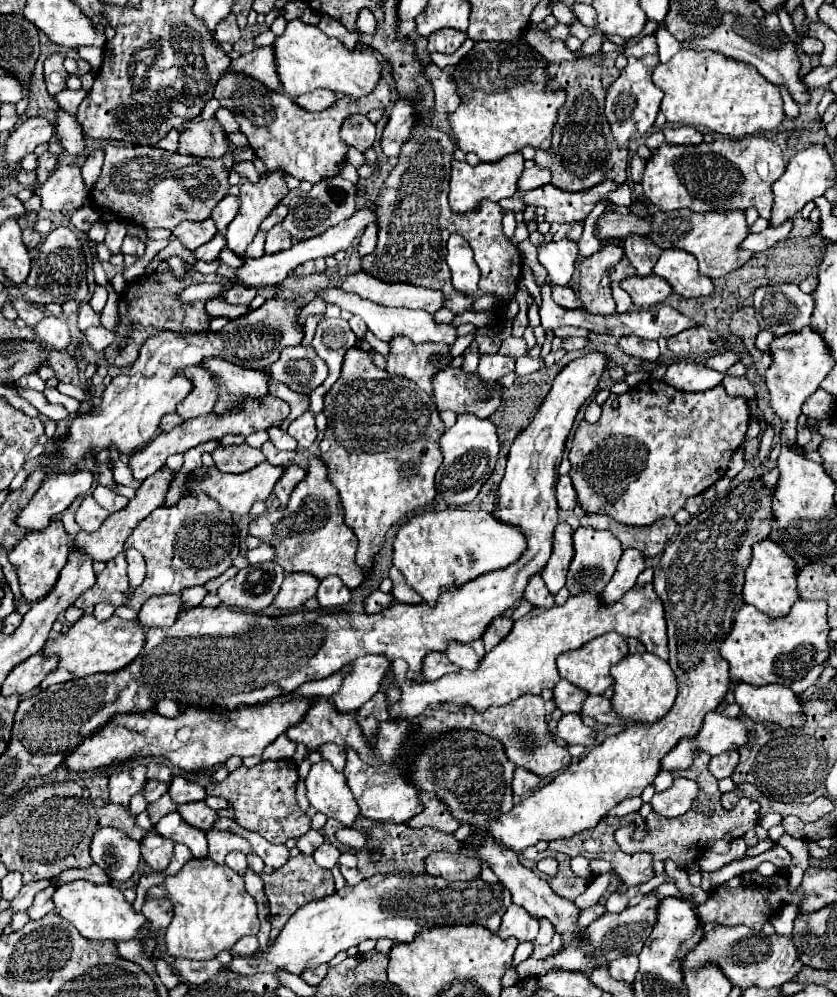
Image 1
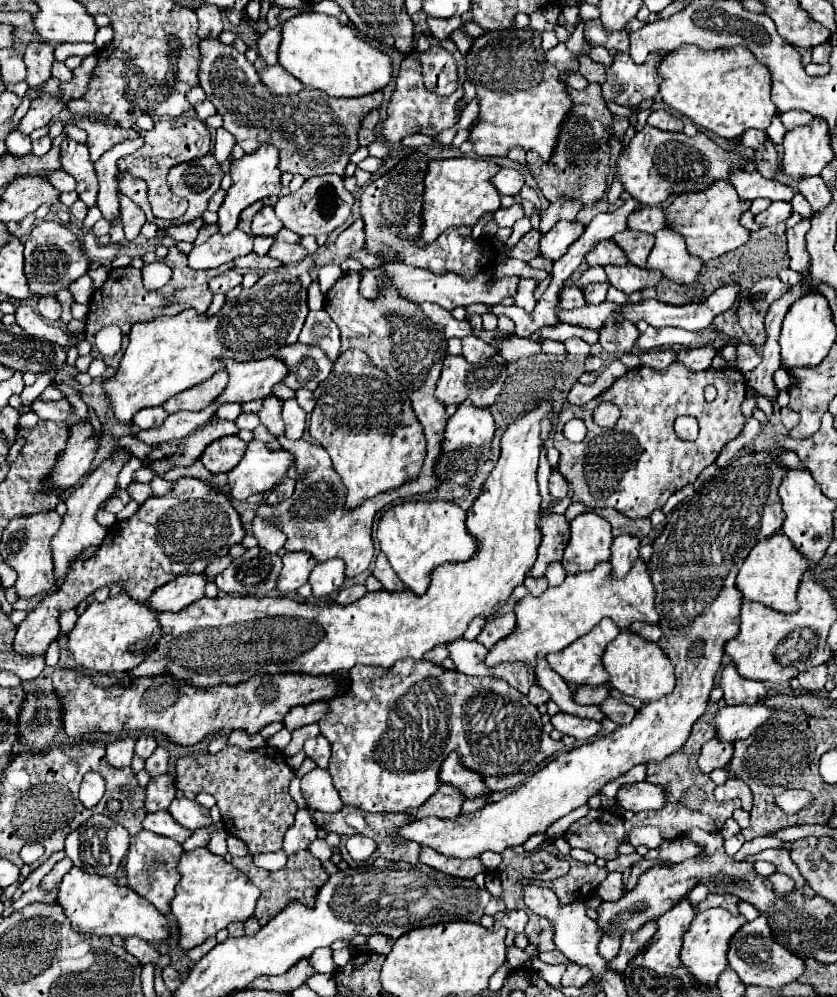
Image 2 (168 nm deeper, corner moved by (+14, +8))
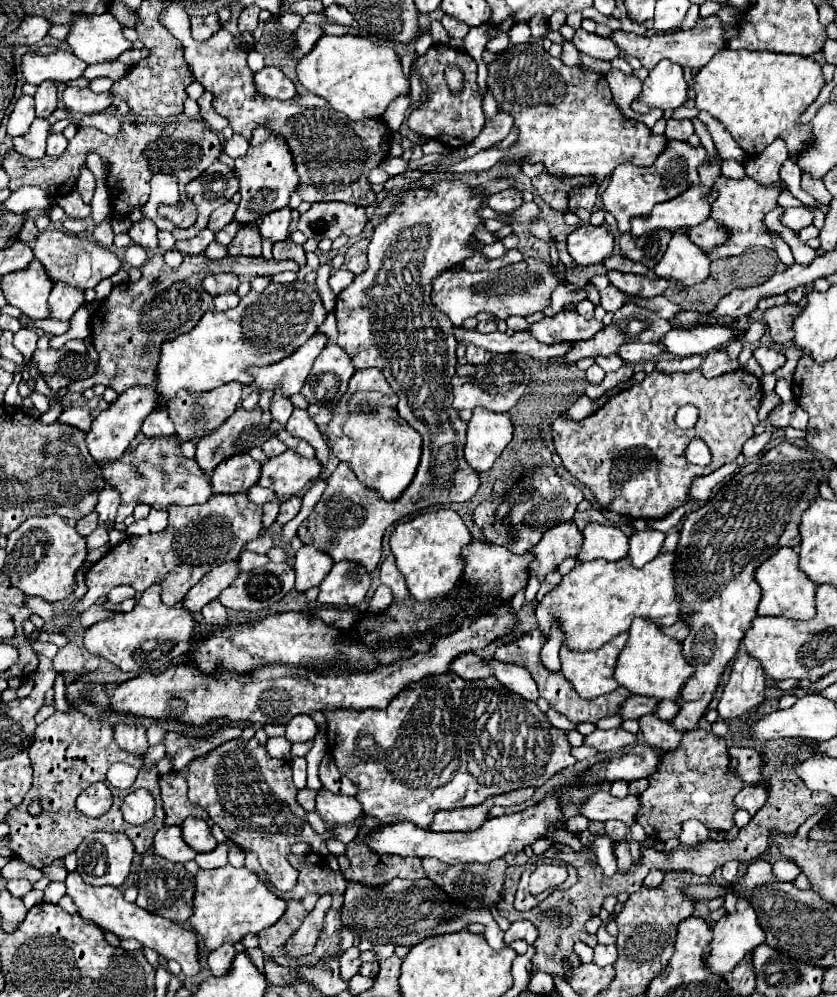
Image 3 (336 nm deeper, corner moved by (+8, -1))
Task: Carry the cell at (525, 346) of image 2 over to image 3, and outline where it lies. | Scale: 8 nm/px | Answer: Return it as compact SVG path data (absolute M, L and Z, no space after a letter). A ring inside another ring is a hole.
M628 301L620 311L614 313L612 323L610 323L604 331L600 331L600 335L594 335L594 337L588 339L588 341L576 341L574 347L572 347L572 351L566 355L566 361L568 361L568 363L576 363L576 361L580 361L580 359L584 359L584 357L612 355L612 353L616 353L616 349L618 349L624 341L650 341L650 343L652 343L652 341L656 341L660 335L664 335L668 329L672 329L672 325L670 325L668 319L662 319L656 311L650 311L650 309L646 309L646 307L640 307L640 305Z

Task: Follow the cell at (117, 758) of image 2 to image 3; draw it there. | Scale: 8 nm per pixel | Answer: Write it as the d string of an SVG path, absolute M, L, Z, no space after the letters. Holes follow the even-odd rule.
M120 721L116 725L116 733L114 733L116 743L126 749L132 751L136 755L142 755L148 749L148 739L146 739L146 727L138 725L138 723L126 723Z

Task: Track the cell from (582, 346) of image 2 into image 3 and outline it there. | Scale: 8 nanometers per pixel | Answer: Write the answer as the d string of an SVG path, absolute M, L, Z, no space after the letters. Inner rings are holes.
M610 355L610 357L596 357L596 363L608 373L608 371L618 371L624 361L618 355Z

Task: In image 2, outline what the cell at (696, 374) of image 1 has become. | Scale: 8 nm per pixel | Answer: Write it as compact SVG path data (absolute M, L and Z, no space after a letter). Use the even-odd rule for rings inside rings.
M706 344L700 348L688 348L688 350L680 350L676 356L676 362L686 366L692 372L700 372L700 370L708 370L712 364L712 358L716 356L714 346Z

